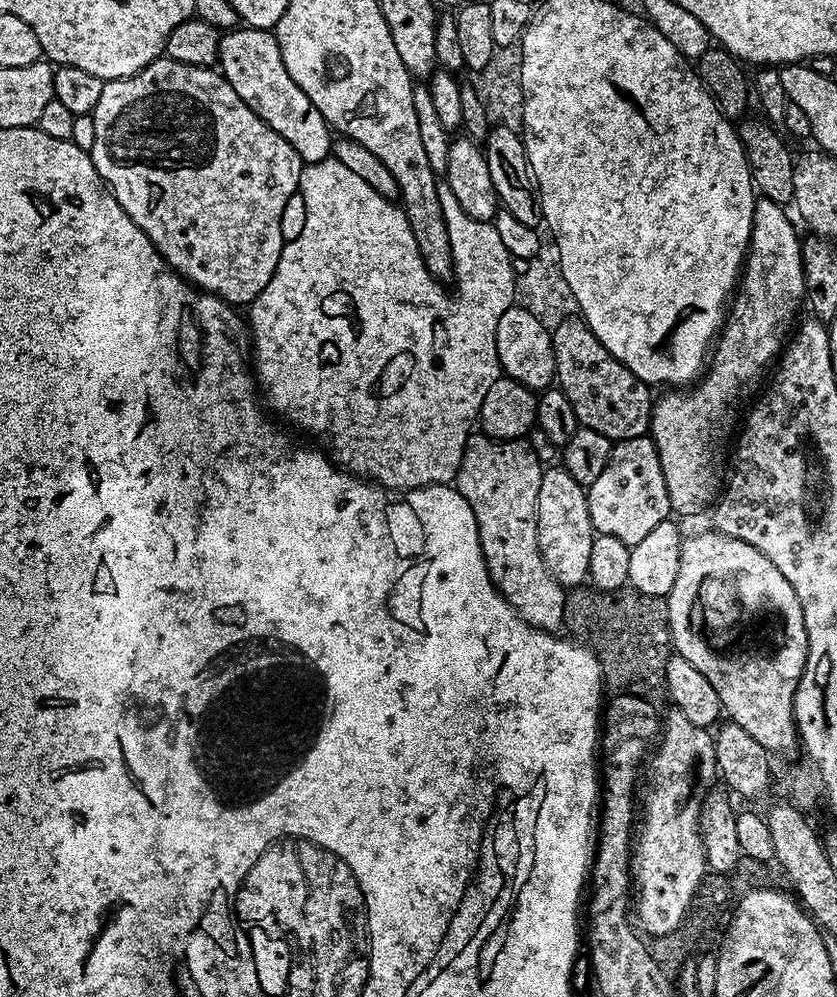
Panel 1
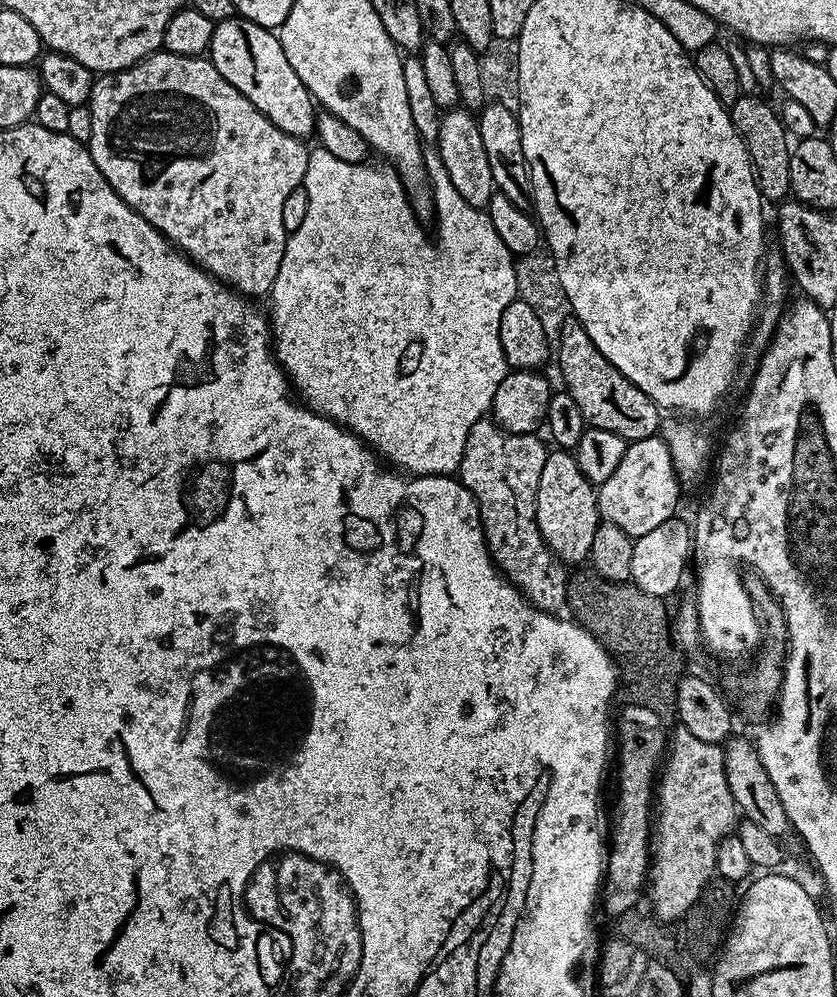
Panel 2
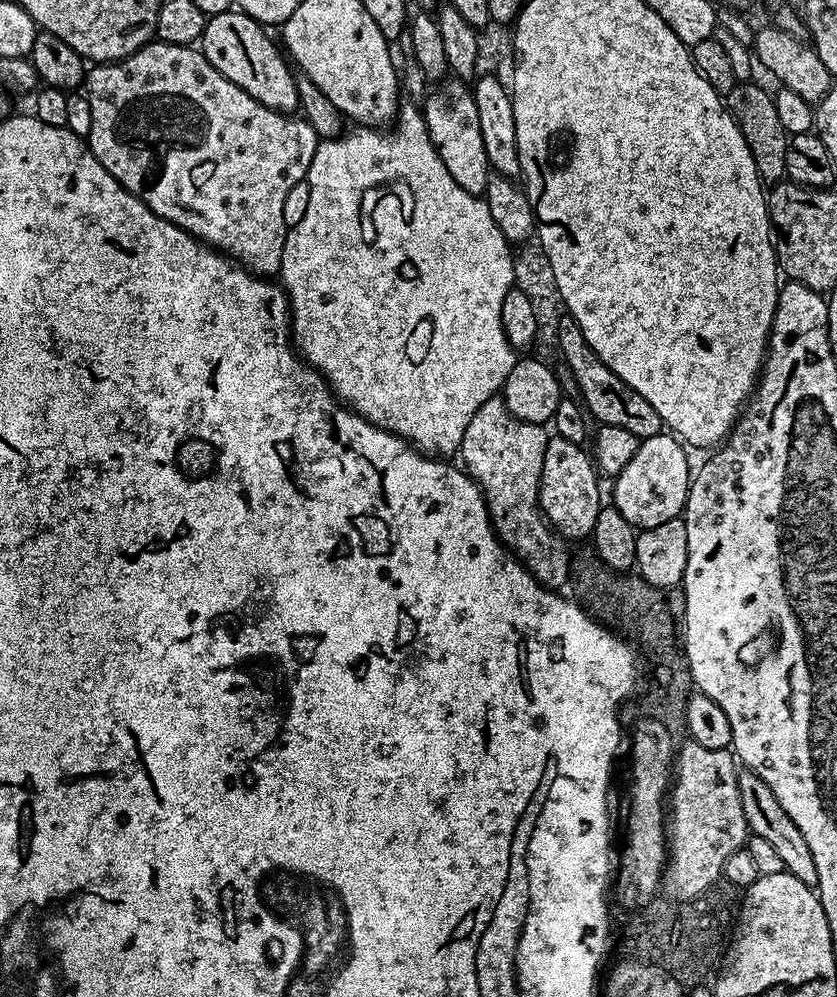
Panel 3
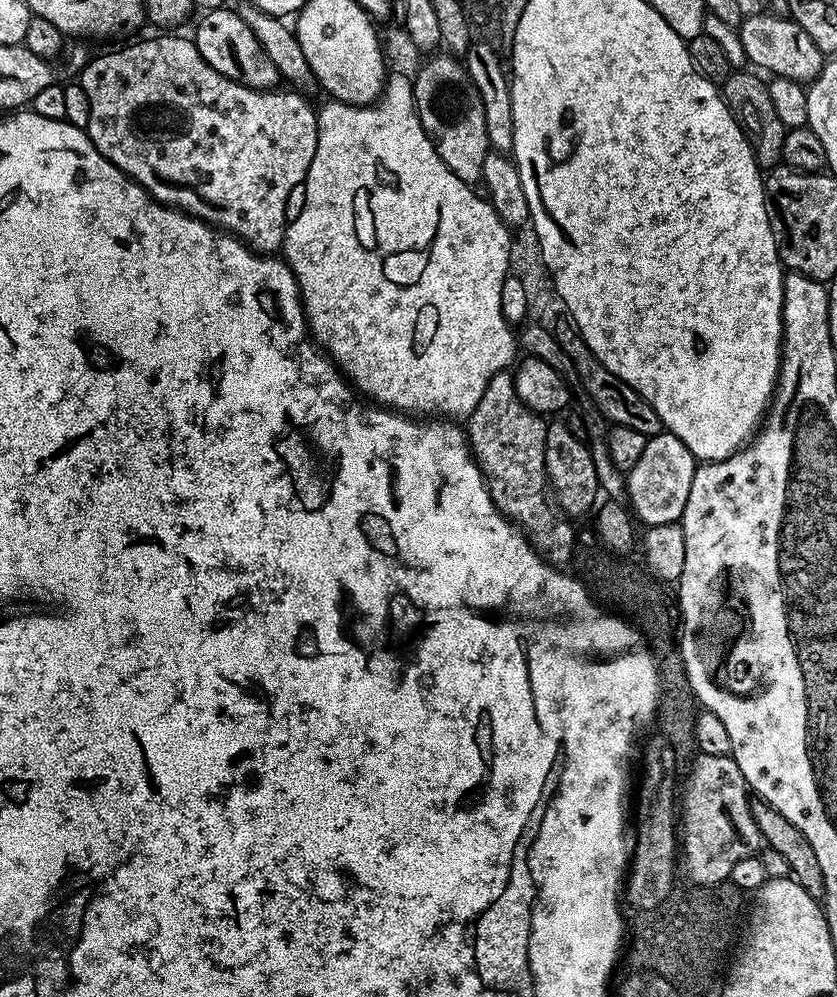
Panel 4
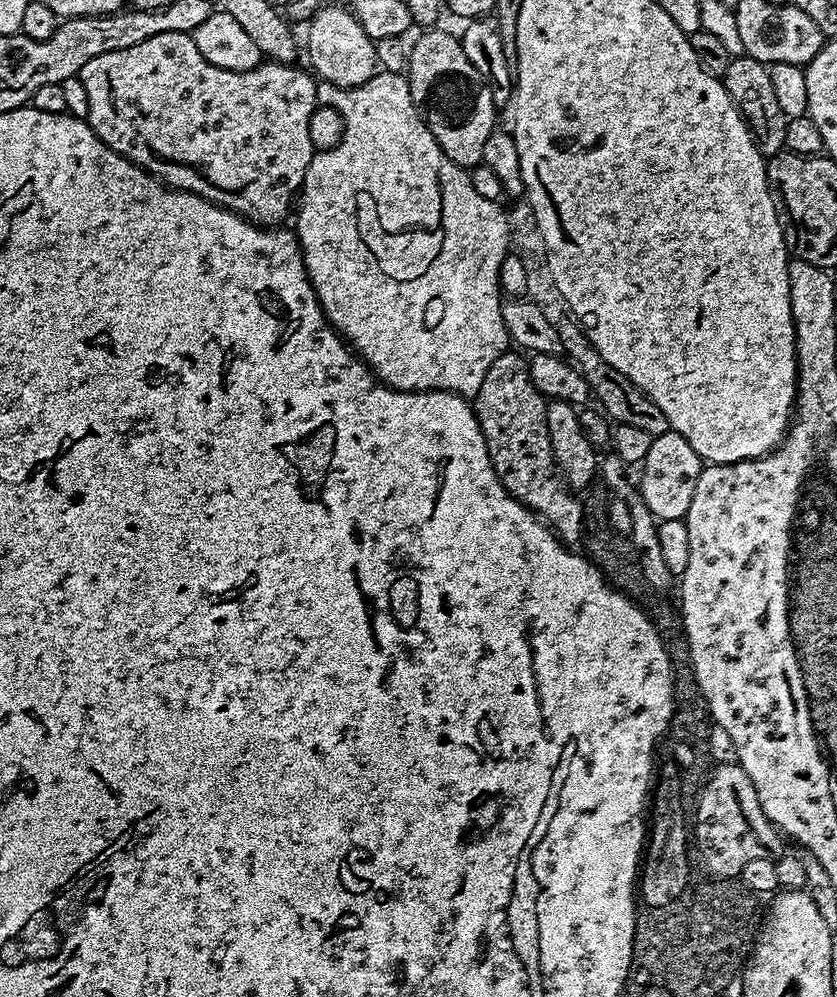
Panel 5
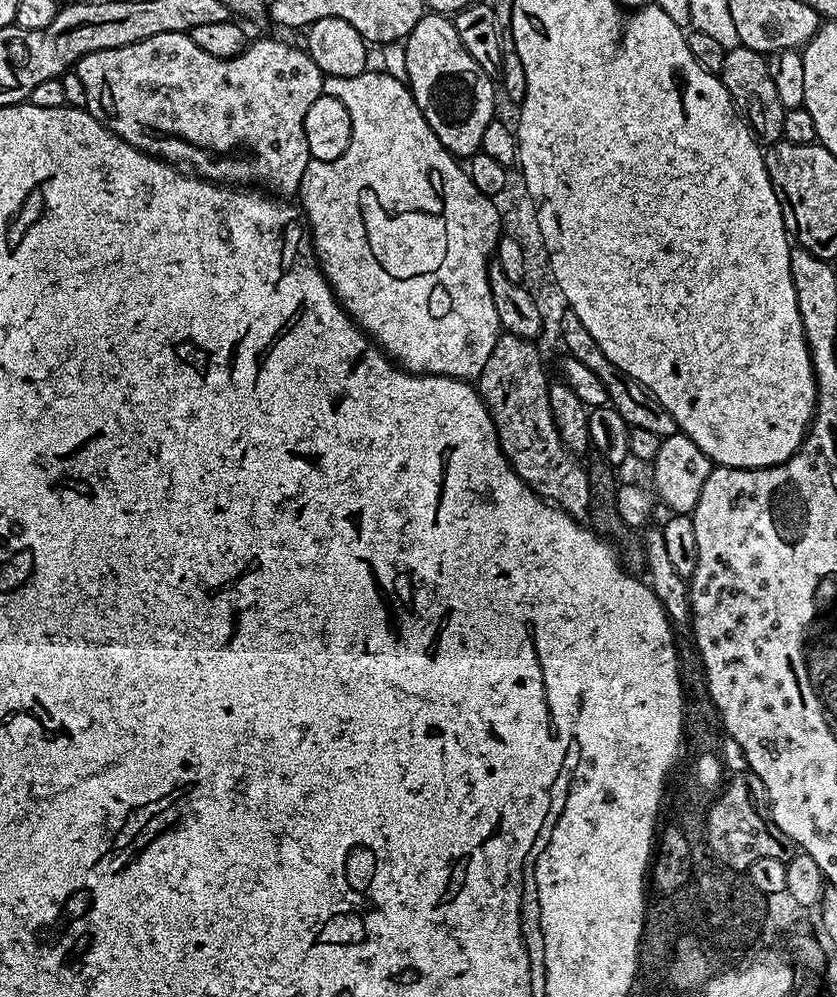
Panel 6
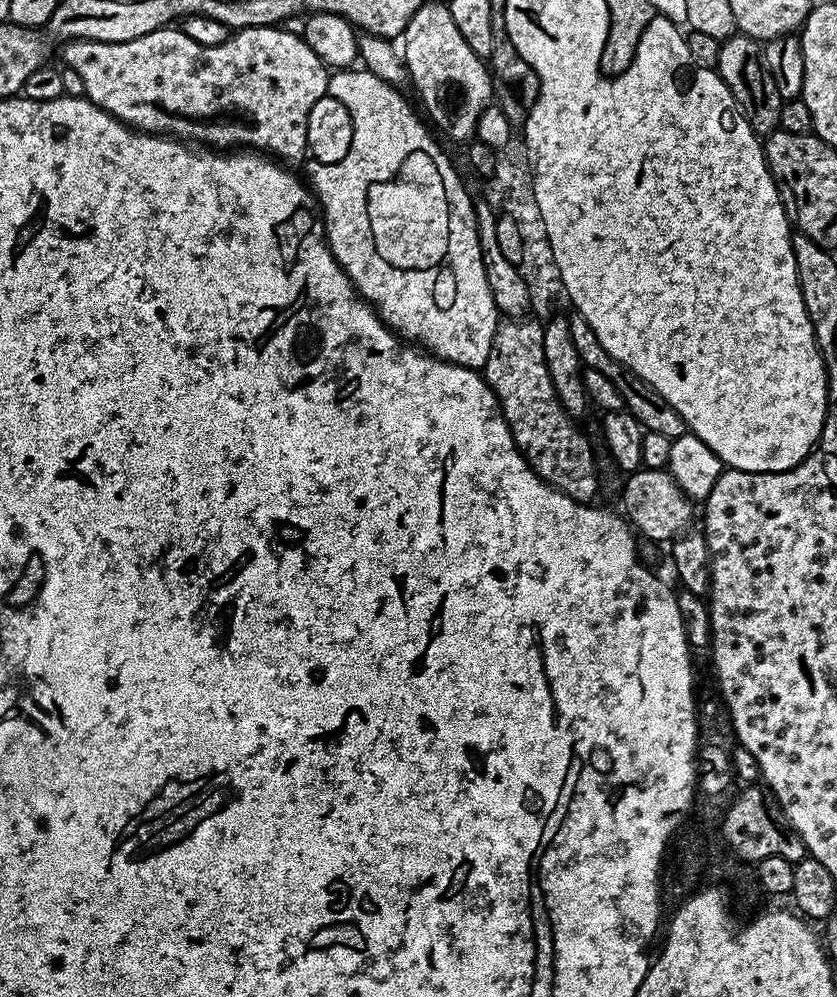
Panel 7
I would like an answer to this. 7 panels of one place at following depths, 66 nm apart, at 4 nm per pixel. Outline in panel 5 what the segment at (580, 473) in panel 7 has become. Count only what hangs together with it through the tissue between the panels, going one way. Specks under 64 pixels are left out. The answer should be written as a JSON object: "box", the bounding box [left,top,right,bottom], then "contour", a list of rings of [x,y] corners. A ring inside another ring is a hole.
{"box":[474,350,586,546],"contour":[[[509,350],[503,352],[498,358],[494,358],[494,366],[486,370],[486,378],[482,378],[482,386],[476,391],[474,397],[474,411],[482,434],[486,438],[492,465],[502,486],[515,500],[522,502],[531,512],[543,518],[563,543],[576,546],[581,543],[586,532],[584,504],[581,497],[580,500],[576,497],[579,495],[565,483],[558,471],[558,465],[550,446],[550,434],[546,426],[545,403],[545,396],[534,386],[528,373],[528,360],[519,351]]]}

